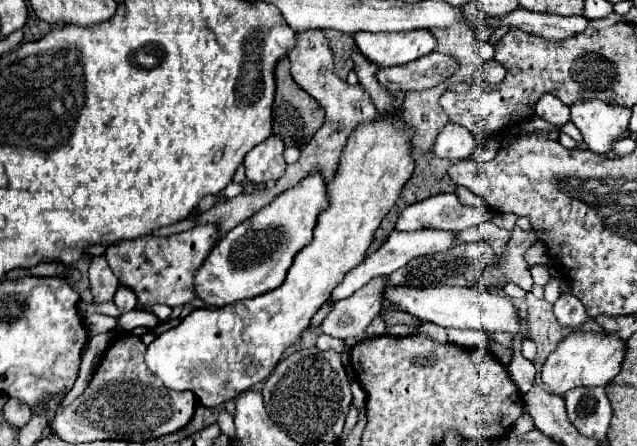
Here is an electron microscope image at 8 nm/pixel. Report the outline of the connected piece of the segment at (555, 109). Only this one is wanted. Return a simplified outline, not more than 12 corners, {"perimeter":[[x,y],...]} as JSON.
{"perimeter":[[553,94],[537,100],[535,114],[555,126],[569,122],[569,106]]}

